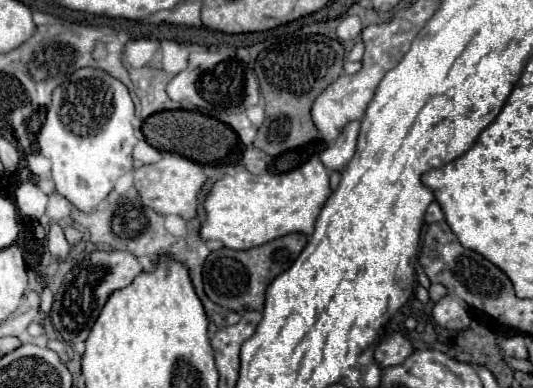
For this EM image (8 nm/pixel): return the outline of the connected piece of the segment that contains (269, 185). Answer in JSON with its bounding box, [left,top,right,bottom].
[200,157,330,249]

